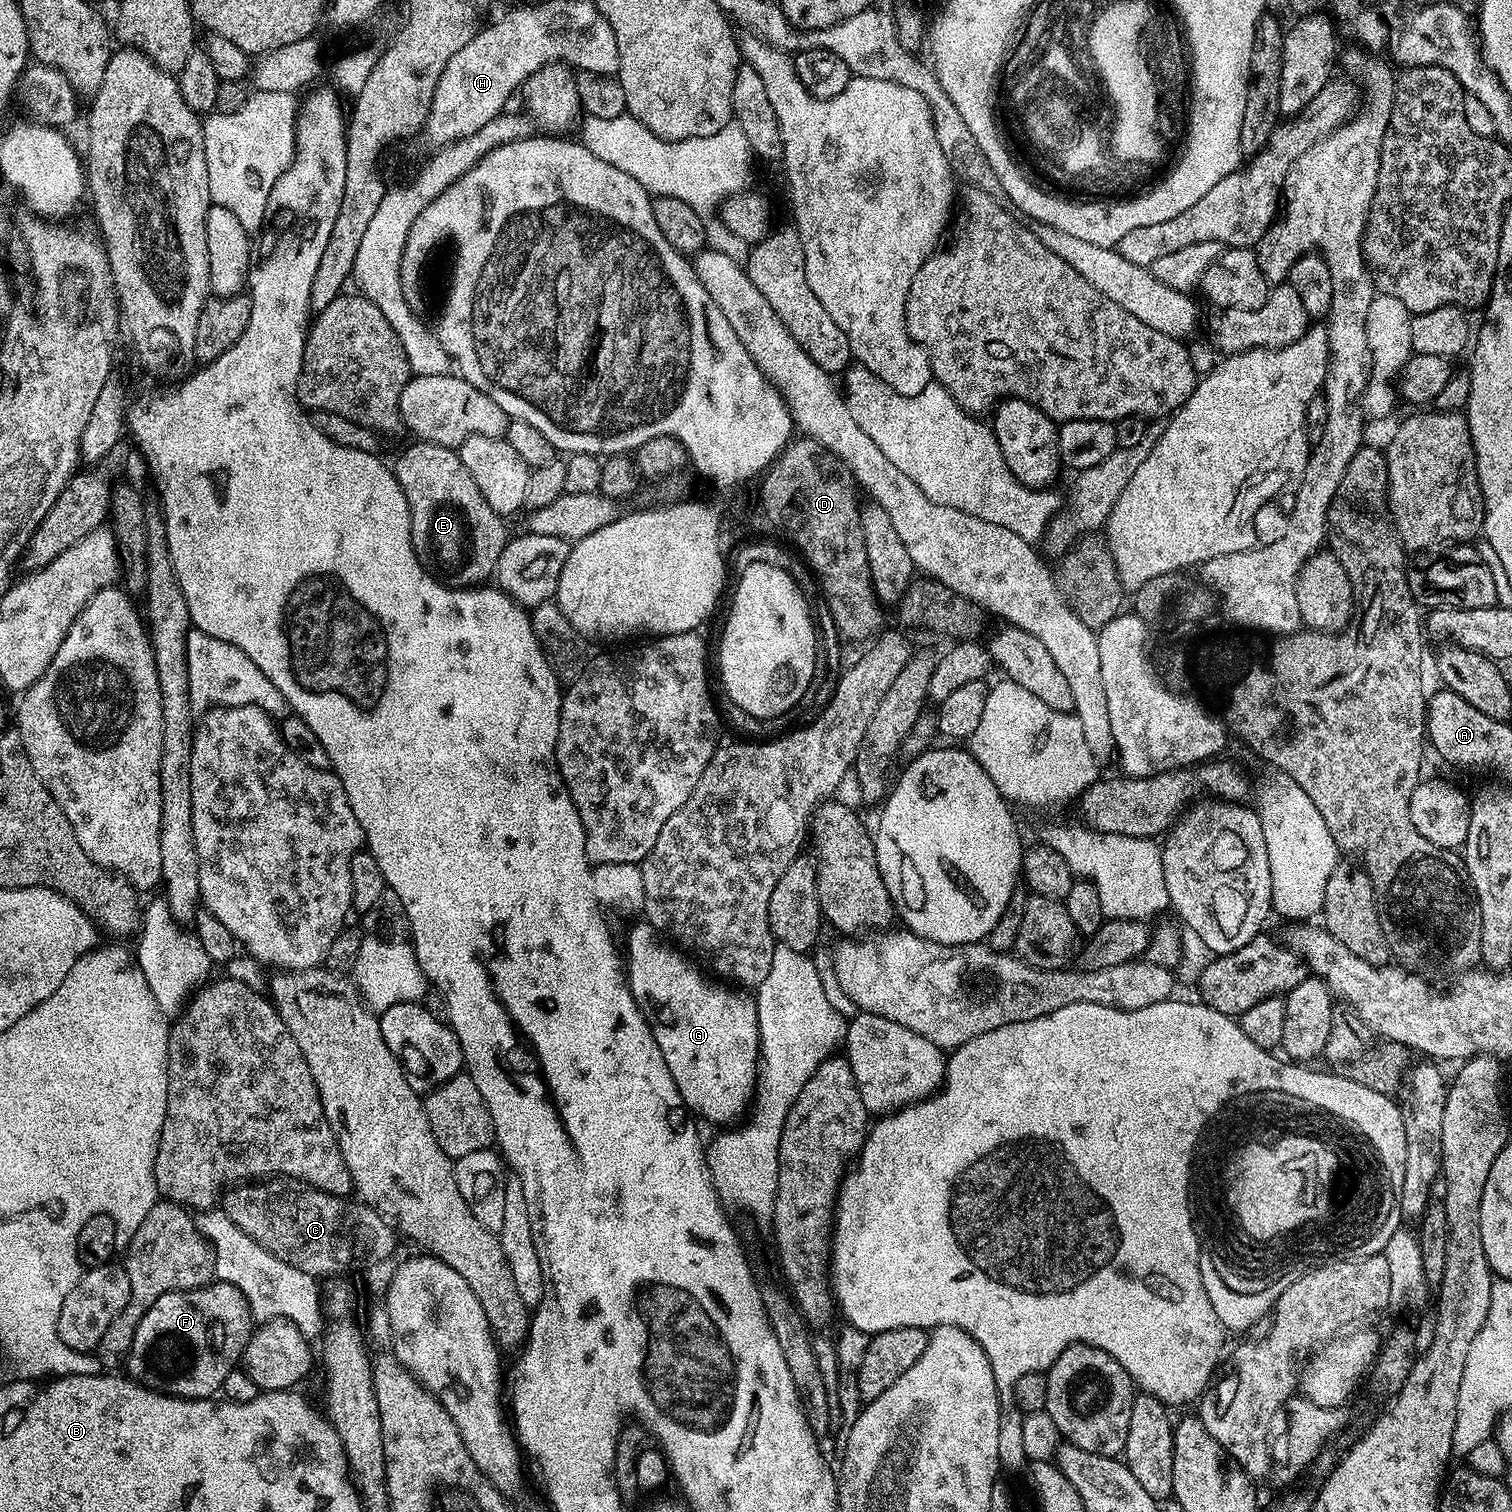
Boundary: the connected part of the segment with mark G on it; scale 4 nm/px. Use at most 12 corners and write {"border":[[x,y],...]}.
{"border":[[655,926],[628,936],[632,997],[689,1113],[749,1107],[755,999],[711,984]]}

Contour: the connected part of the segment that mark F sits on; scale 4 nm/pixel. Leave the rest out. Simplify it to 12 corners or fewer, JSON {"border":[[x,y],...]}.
{"border":[[234,1285],[158,1298],[126,1372],[184,1401],[237,1371],[254,1331]]}

